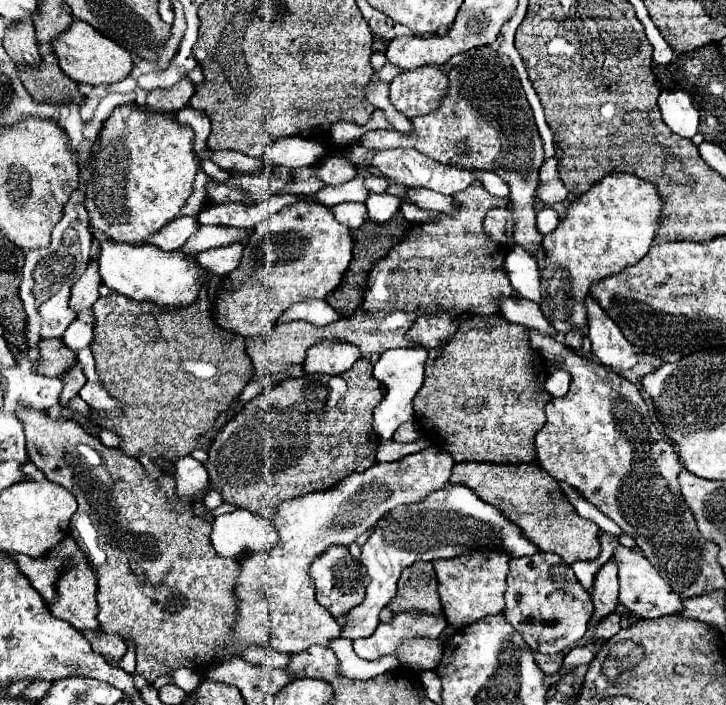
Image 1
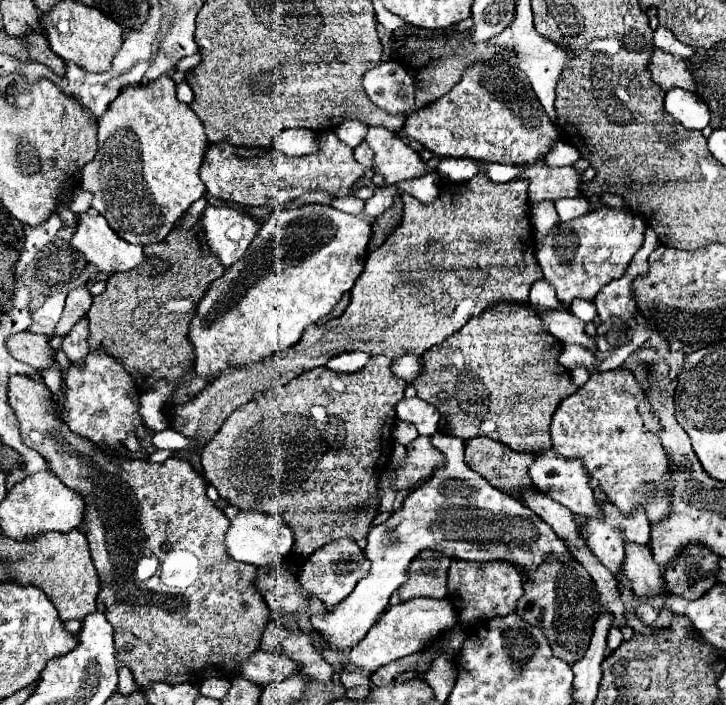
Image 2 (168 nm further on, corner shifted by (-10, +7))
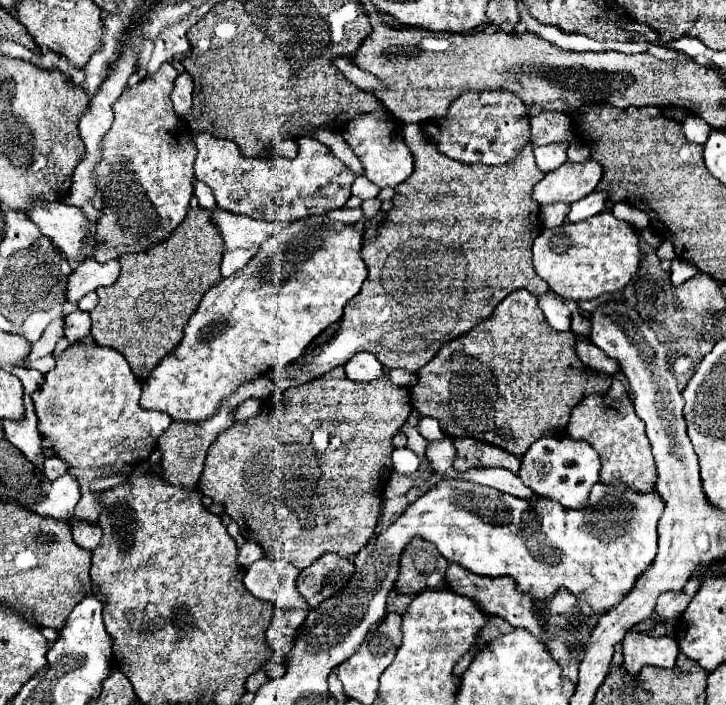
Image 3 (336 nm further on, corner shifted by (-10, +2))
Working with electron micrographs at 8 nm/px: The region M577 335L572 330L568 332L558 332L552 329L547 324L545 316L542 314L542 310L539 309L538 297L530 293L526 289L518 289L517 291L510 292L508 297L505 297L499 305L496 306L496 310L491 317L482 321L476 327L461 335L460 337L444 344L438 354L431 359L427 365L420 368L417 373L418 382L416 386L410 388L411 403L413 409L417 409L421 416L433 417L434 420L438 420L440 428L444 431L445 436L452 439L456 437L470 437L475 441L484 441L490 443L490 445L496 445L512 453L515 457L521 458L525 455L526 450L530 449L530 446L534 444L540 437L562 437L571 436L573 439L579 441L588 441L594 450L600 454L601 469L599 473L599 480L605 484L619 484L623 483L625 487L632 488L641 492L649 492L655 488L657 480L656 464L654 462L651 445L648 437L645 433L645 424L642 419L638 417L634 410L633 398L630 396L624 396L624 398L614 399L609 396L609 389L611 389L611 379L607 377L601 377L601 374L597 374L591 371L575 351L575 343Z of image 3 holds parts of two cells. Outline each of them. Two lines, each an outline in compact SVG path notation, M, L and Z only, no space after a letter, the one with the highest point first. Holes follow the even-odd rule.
M518 289L517 291L510 292L510 295L505 297L496 306L496 310L494 310L491 317L476 325L476 327L465 333L465 335L461 335L449 343L444 344L438 354L427 365L424 365L424 367L418 370L418 382L416 382L415 387L409 389L412 407L413 409L417 409L421 416L433 417L434 420L438 420L445 436L452 439L456 437L470 437L471 439L475 439L475 441L484 441L490 443L490 445L496 445L496 447L504 449L507 453L512 453L515 457L521 458L525 455L526 450L530 449L530 446L540 437L567 436L567 425L571 417L571 412L576 405L579 405L579 402L582 402L584 397L588 395L609 394L612 383L611 379L601 377L601 374L591 371L582 363L575 351L576 340L577 335L572 330L566 333L558 332L547 324L542 310L539 309L538 297L536 295L526 289Z
M609 394L588 395L571 412L567 436L588 441L600 454L599 480L605 484L623 483L625 487L641 492L655 488L656 464L651 445L645 433L645 424L634 410L633 398L614 399Z

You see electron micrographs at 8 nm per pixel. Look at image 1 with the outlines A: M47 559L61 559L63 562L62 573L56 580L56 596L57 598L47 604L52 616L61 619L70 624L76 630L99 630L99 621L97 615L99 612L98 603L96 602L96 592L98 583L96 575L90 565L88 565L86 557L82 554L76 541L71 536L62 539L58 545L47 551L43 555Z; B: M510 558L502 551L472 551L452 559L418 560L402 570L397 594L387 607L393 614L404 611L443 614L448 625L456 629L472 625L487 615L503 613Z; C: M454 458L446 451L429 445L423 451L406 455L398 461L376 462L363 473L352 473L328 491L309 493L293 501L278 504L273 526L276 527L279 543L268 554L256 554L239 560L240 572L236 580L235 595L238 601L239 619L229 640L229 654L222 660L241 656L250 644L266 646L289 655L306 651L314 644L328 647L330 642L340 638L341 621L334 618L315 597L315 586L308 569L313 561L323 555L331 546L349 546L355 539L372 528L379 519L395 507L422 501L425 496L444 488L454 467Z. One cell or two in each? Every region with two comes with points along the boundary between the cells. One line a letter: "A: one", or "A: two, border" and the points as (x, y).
A: one
B: two, border (433, 562), (432, 566), (437, 580), (437, 592), (443, 613)
C: one

